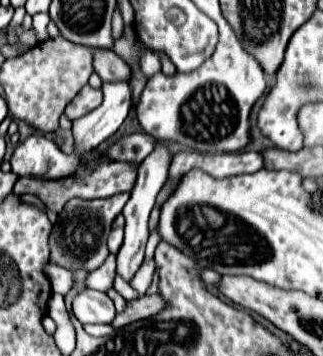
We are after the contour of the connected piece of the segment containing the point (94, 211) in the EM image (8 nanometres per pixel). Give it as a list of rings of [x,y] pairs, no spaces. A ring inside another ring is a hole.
[[[130,193],[112,195],[106,199],[72,199],[66,203],[64,211],[58,215],[58,223],[50,233],[50,261],[66,267],[66,269],[96,269],[108,257],[106,239],[110,233],[112,221],[122,213]]]

